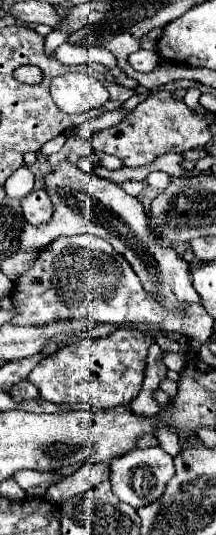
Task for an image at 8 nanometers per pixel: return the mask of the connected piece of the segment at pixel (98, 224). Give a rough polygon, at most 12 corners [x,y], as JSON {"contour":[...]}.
{"contour":[[64,161],[46,177],[54,217],[20,251],[90,233],[124,255],[168,309],[200,301],[190,265],[160,245],[142,203]]}

